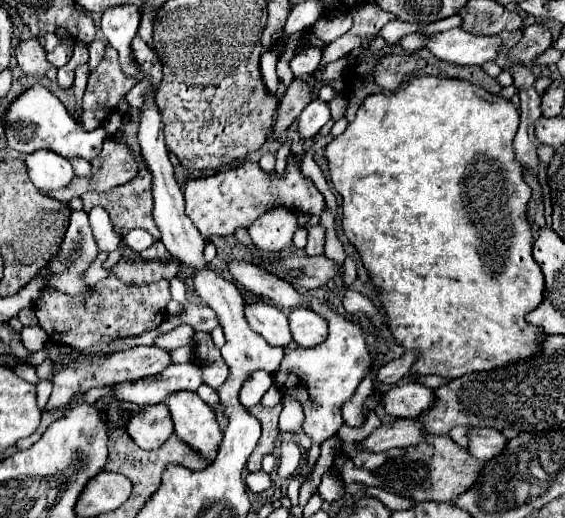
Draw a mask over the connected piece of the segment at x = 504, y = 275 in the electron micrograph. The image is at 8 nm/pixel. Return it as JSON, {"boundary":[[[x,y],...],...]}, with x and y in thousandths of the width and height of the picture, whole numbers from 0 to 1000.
{"boundary":[[[731,149],[710,172],[692,183],[660,180],[632,210],[628,230],[618,237],[611,257],[593,264],[575,284],[575,307],[582,315],[586,353],[607,380],[607,450],[618,469],[632,481],[642,512],[657,535],[664,562],[671,566],[674,589],[685,604],[685,627],[692,647],[717,678],[738,678],[742,697],[752,701],[752,716],[770,720],[788,732],[809,732],[837,716],[865,716],[894,708],[904,701],[933,697],[954,685],[961,635],[943,631],[929,620],[929,608],[950,597],[961,581],[965,539],[954,512],[943,504],[943,450],[929,419],[933,388],[940,384],[940,365],[926,349],[922,315],[908,299],[908,264],[919,245],[919,214],[912,203],[887,183],[869,183],[846,164],[812,153],[788,149]]]}

